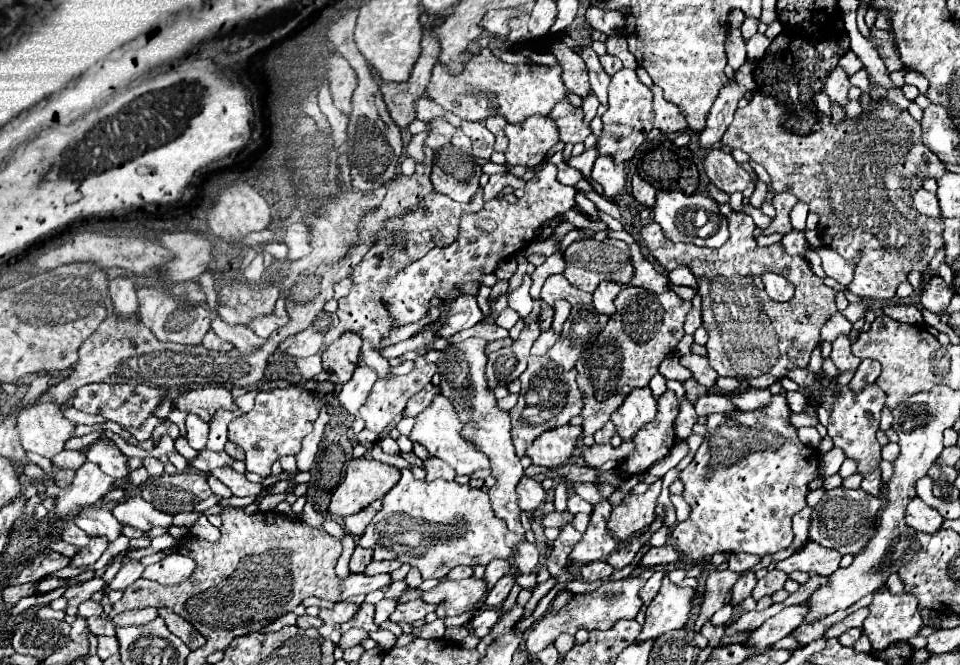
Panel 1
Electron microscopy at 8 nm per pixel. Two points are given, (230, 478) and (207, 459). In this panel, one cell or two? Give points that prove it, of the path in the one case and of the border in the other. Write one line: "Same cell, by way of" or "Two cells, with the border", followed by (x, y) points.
Two cells, with the border (210, 475), (210, 473), (214, 471), (215, 468), (220, 467), (233, 467), (237, 472), (240, 472), (241, 474), (245, 475)

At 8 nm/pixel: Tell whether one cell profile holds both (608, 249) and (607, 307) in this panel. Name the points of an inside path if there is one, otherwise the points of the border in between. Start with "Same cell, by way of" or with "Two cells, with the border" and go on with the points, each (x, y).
Two cells, with the border (592, 293), (595, 291), (595, 288), (597, 288), (597, 286), (600, 283), (603, 283), (604, 281), (618, 282), (623, 286)

